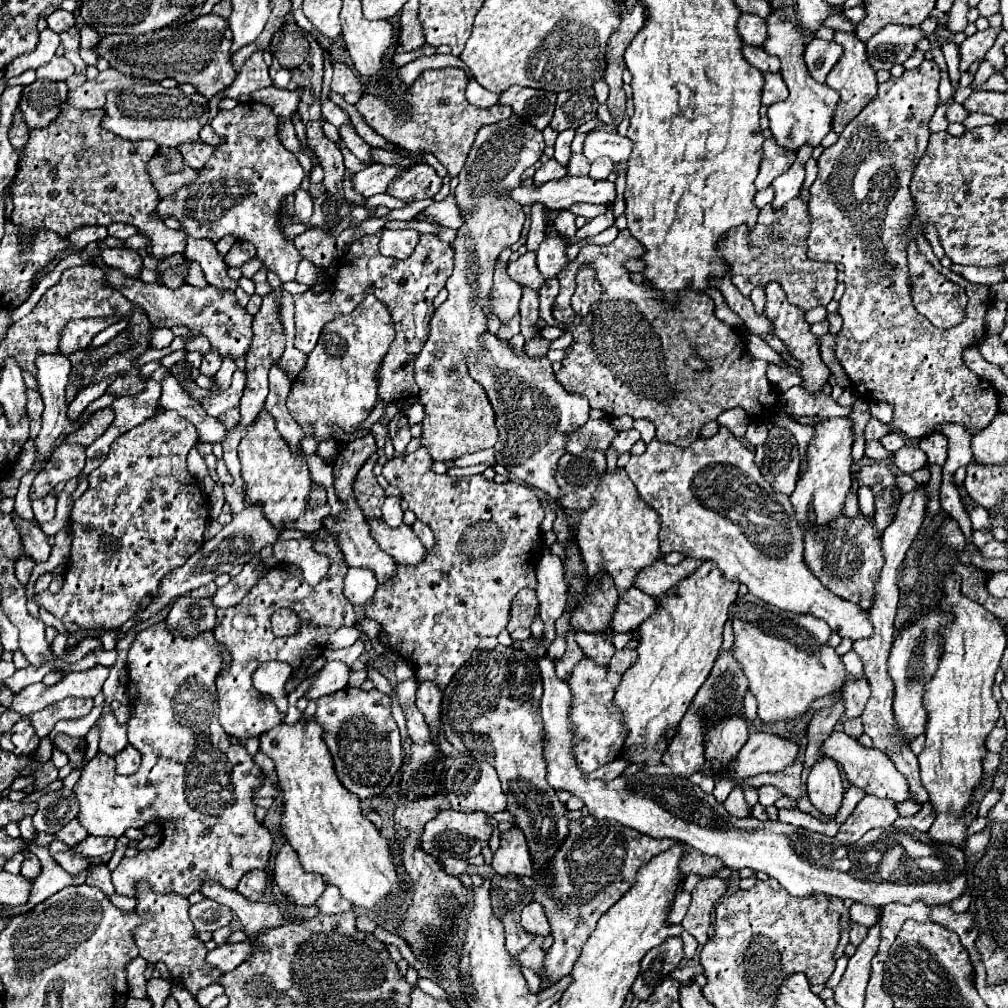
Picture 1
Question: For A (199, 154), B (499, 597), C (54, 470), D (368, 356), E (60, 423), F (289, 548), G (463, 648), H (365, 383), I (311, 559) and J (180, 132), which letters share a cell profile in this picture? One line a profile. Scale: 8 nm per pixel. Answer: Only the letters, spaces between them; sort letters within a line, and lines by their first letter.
A
B G
C
D H
E
F I
J

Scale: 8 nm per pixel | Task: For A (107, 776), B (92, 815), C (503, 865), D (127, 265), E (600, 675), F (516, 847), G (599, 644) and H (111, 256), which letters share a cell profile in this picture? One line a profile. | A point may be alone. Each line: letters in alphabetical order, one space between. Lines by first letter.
A B
C F
D H
E
G

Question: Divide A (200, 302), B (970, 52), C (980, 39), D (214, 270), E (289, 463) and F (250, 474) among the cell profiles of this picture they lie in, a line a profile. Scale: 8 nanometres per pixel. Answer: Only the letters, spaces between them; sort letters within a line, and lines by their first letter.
A
B C
D
E F

